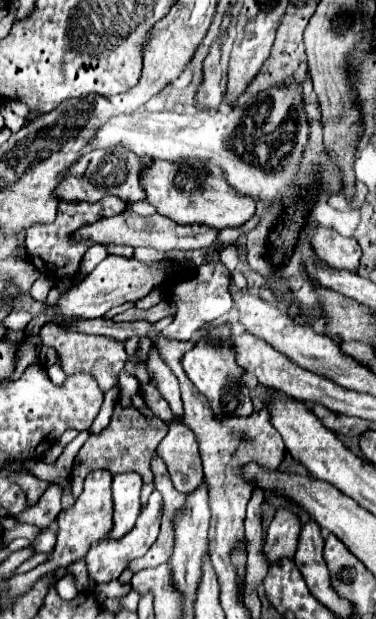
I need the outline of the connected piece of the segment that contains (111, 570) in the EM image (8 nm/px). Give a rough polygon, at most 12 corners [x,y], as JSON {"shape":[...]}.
{"shape":[[152,492],[136,526],[100,540],[86,554],[94,582],[116,580],[144,556],[160,528],[160,492]]}

